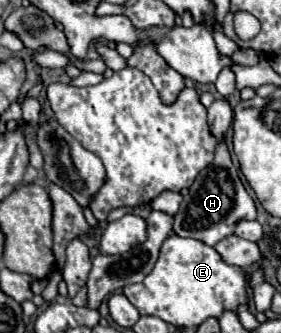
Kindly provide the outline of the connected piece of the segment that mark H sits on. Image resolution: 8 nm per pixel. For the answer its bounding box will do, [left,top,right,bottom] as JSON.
[173,142,257,246]

